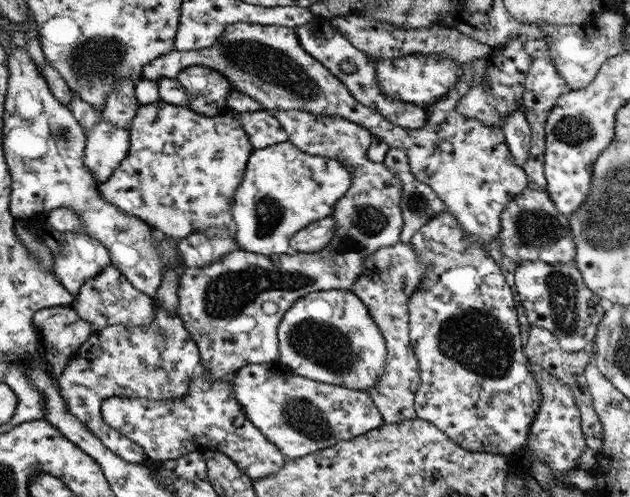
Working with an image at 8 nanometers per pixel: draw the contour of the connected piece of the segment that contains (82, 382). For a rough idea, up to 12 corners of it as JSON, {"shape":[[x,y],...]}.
{"shape":[[153,300],[142,327],[94,332],[57,379],[69,412],[118,457],[111,397],[182,399],[201,366],[185,322]]}

